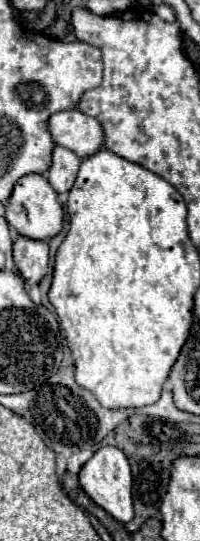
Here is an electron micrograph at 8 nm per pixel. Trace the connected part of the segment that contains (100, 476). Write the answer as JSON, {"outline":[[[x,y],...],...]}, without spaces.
{"outline":[[[104,446],[100,448],[88,462],[86,466],[80,470],[80,486],[84,488],[84,492],[100,506],[104,508],[108,514],[112,514],[118,522],[126,524],[134,518],[134,506],[132,506],[132,472],[130,472],[130,464],[126,460],[126,456],[122,454],[122,450],[114,448],[114,446]]]}

